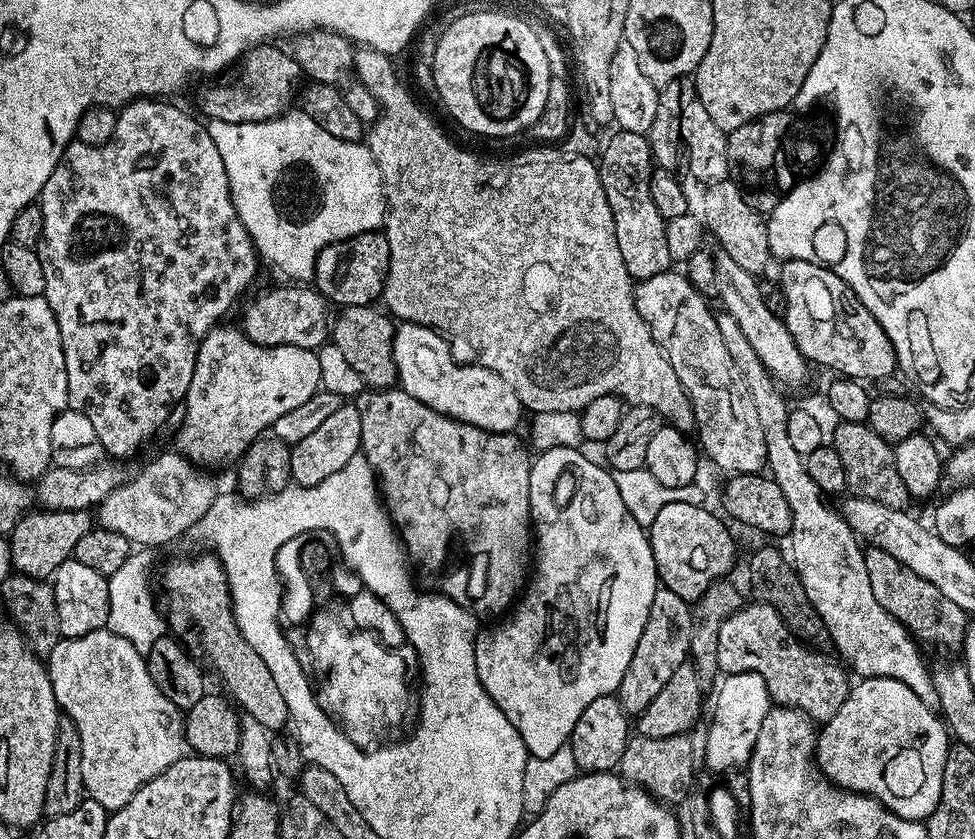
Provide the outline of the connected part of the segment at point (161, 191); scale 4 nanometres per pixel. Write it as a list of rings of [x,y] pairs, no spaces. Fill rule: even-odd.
[[[160,98],[130,101],[119,109],[108,143],[73,142],[65,148],[38,197],[42,210],[42,232],[34,247],[42,262],[42,274],[46,274],[43,297],[48,301],[50,310],[54,310],[62,338],[68,375],[68,408],[90,418],[105,453],[112,458],[134,455],[167,422],[172,407],[175,404],[177,407],[188,393],[190,378],[194,378],[194,362],[206,334],[223,321],[220,319],[231,310],[240,292],[256,276],[256,245],[236,213],[226,178],[226,166],[222,166],[222,154],[218,154],[218,146],[214,146],[214,138],[210,138],[207,127],[193,116]]]

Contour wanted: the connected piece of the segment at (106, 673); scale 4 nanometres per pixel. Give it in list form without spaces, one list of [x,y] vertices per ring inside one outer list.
[[[102,627],[90,634],[62,638],[56,643],[51,654],[46,657],[46,667],[50,678],[50,686],[54,690],[56,707],[60,709],[63,715],[69,716],[74,722],[76,733],[79,734],[82,742],[82,782],[84,783],[87,799],[101,804],[109,814],[118,811],[122,806],[126,806],[126,802],[130,802],[130,798],[134,798],[134,794],[138,794],[138,790],[142,790],[142,786],[146,786],[146,782],[158,778],[158,774],[162,774],[162,770],[166,770],[174,762],[178,762],[185,756],[184,717],[181,709],[176,708],[174,702],[170,702],[170,698],[166,698],[166,694],[162,694],[162,690],[158,690],[158,686],[154,686],[154,678],[150,678],[148,673],[148,662],[145,653],[139,652],[133,644],[126,642],[126,638],[114,634],[107,627]]]

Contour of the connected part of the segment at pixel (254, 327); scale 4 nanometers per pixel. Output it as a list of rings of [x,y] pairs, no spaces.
[[[312,286],[288,287],[292,288],[268,288],[245,306],[244,335],[263,348],[298,346],[319,350],[325,347],[330,340],[330,321],[334,316],[328,300]]]

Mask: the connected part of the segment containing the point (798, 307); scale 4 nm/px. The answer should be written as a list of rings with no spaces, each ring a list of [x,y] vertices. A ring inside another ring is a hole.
[[[786,260],[779,266],[778,283],[785,294],[784,325],[813,365],[833,368],[841,377],[861,382],[884,382],[897,371],[894,346],[886,338],[886,330],[878,326],[878,318],[862,306],[858,294],[835,270],[816,260]]]

